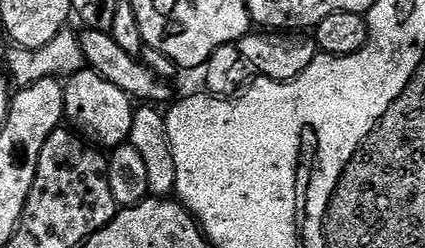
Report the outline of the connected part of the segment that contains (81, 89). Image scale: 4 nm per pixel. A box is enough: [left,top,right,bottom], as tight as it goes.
[64,68,134,148]

